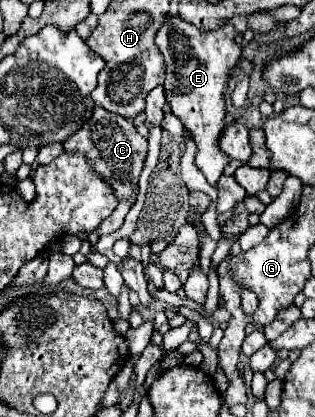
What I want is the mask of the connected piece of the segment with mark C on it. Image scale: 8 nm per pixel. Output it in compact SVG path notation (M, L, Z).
M96 106L92 118L74 136L66 138L62 146L66 152L84 154L88 164L94 166L94 172L98 172L98 176L102 176L102 180L110 184L118 202L128 200L132 194L138 192L138 178L142 172L142 164L148 156L148 140L138 134L136 126L130 120L114 116L112 112Z

